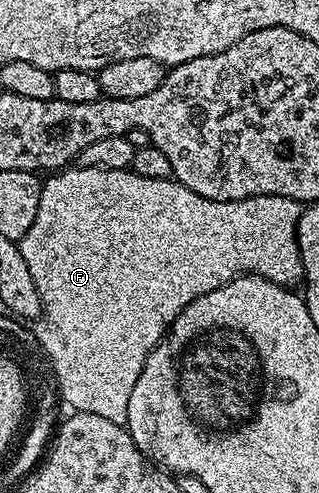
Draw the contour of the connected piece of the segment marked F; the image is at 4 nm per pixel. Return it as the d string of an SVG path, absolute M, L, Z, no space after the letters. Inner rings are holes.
M74 165L51 174L42 185L40 209L36 209L36 221L32 221L32 229L28 229L28 233L24 233L24 237L17 240L17 244L24 262L28 265L28 270L32 273L32 281L36 281L38 299L42 302L41 314L44 319L46 315L46 323L50 326L50 331L37 332L37 340L45 357L47 355L51 365L54 366L53 378L56 380L57 394L61 402L63 404L66 402L74 411L96 413L96 417L125 424L128 417L128 397L132 397L132 385L136 385L136 377L140 377L140 369L144 369L144 361L148 361L148 353L156 349L156 345L164 338L172 321L176 321L178 314L189 303L196 301L196 297L204 297L204 293L220 289L220 285L224 285L237 275L258 275L262 279L283 285L294 285L297 279L299 282L303 278L302 259L298 255L298 219L303 210L303 204L297 199L279 195L261 195L240 201L212 201L200 197L200 193L192 193L192 189L188 189L173 177L164 181L152 181L148 177L140 177L129 169L109 171L103 167Z

